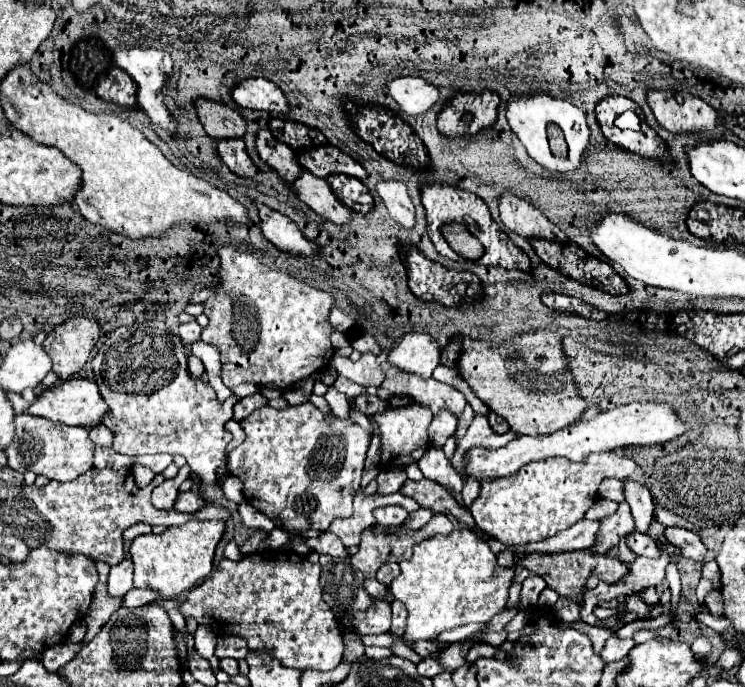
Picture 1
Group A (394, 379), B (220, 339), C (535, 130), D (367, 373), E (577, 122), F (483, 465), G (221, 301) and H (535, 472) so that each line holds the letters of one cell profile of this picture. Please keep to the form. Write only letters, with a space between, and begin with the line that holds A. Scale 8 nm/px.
A
B G
C E
D
F
H

